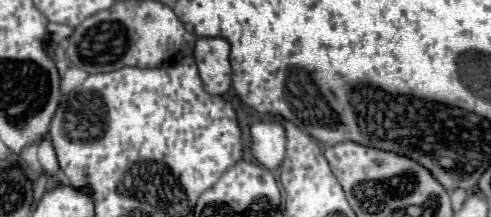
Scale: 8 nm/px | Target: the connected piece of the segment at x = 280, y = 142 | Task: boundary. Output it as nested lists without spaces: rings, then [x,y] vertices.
[[[255,122],[249,126],[251,152],[257,162],[269,170],[277,170],[285,158],[287,136],[279,122]]]

